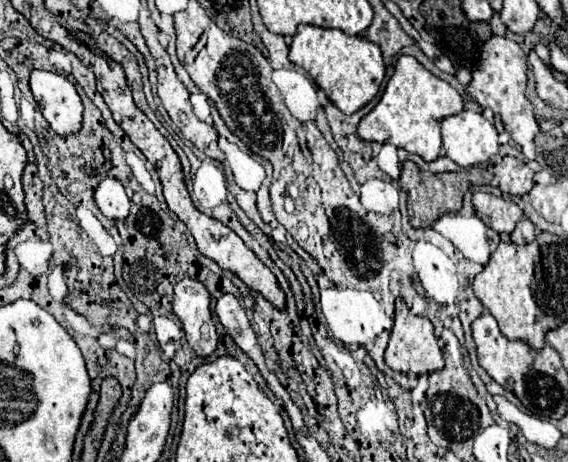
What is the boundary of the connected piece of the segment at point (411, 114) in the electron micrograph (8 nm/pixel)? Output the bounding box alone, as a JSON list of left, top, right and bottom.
[359,56,465,162]

